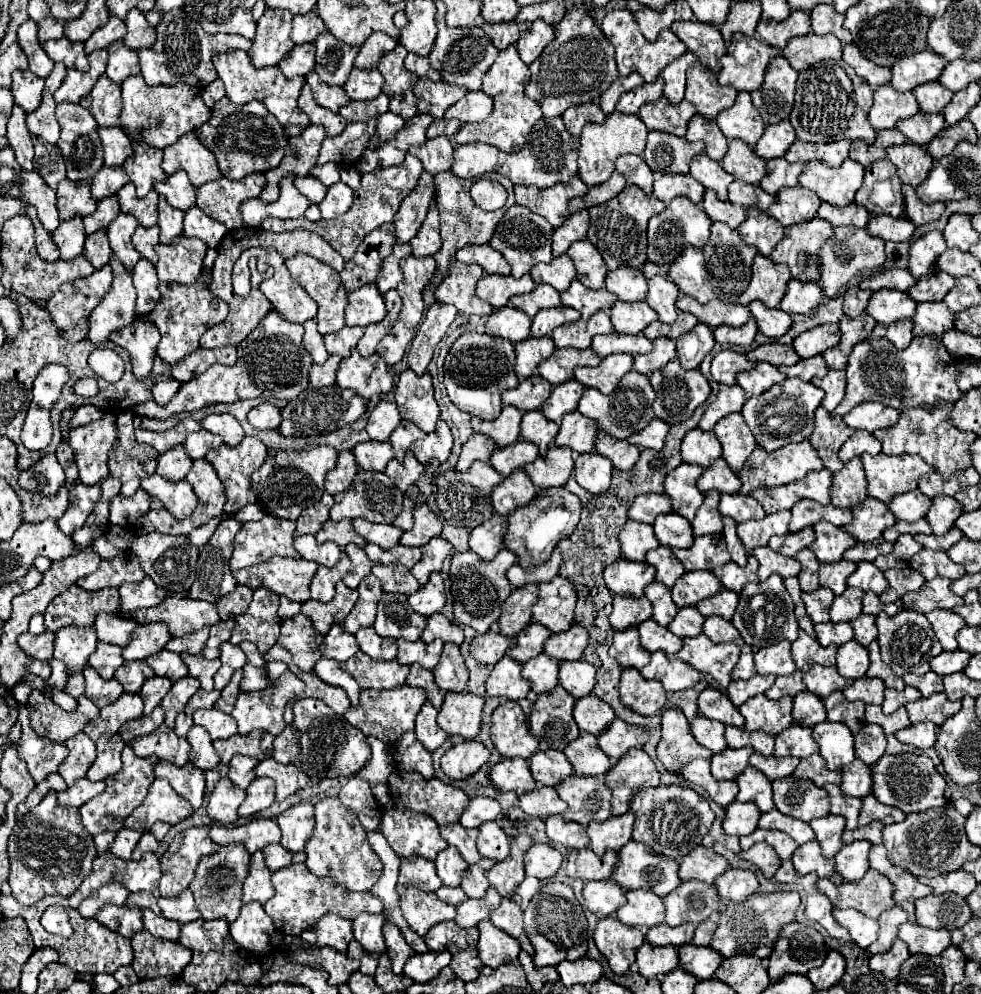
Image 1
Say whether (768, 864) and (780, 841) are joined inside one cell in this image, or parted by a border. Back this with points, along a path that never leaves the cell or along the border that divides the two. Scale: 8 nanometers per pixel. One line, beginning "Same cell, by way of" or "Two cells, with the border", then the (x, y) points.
Two cells, with the border (743, 850), (748, 850), (755, 844), (764, 842), (770, 845), (770, 847), (774, 848), (774, 851), (778, 853), (779, 858), (781, 860)

